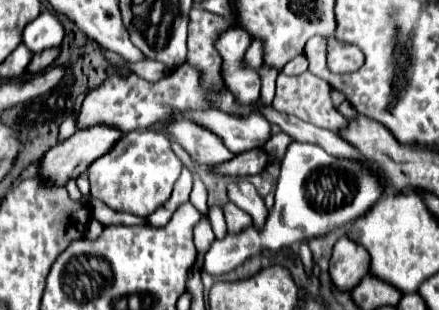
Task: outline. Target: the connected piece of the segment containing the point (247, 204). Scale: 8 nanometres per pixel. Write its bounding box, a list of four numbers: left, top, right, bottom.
[227,180,267,226]

